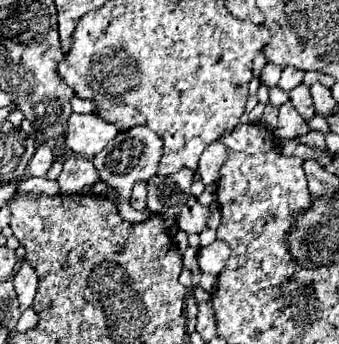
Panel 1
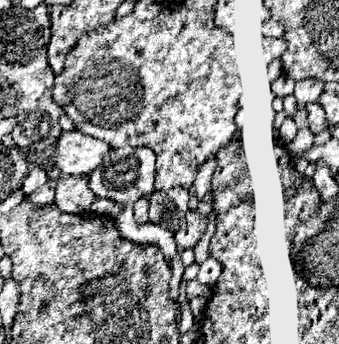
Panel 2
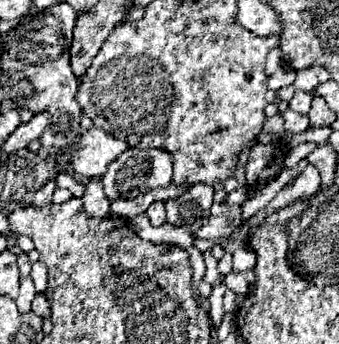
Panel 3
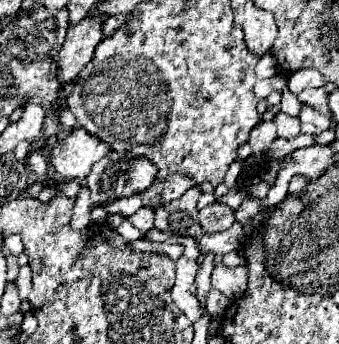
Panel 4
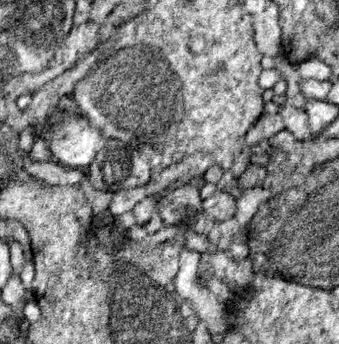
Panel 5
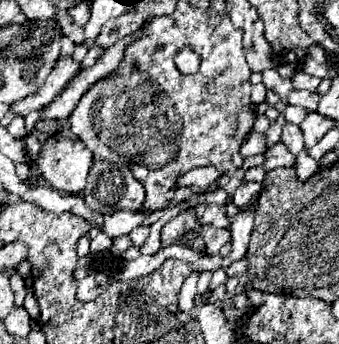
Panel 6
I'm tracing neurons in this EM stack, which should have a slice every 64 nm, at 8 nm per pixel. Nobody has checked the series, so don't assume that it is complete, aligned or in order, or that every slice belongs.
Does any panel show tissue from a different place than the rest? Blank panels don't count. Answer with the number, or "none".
none

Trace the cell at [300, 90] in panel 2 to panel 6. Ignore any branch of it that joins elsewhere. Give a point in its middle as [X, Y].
[302, 81]

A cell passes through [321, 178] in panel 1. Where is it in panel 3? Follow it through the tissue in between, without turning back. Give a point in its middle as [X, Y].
[324, 156]

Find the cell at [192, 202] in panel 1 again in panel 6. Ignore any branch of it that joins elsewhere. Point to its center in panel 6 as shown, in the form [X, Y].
[216, 214]

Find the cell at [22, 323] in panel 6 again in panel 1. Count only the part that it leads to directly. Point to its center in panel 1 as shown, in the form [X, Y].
[6, 259]

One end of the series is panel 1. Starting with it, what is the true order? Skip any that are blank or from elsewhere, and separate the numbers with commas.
1, 2, 3, 4, 5, 6

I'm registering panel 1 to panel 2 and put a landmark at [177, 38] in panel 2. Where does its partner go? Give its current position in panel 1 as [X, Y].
[185, 22]

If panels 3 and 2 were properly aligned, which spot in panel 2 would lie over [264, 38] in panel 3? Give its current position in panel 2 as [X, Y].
[268, 44]

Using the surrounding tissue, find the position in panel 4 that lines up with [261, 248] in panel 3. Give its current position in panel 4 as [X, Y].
[246, 254]

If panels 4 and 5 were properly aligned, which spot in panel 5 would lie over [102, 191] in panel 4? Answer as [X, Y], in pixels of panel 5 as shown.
[106, 179]

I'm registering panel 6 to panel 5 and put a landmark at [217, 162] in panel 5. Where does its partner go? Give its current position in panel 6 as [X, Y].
[212, 179]

